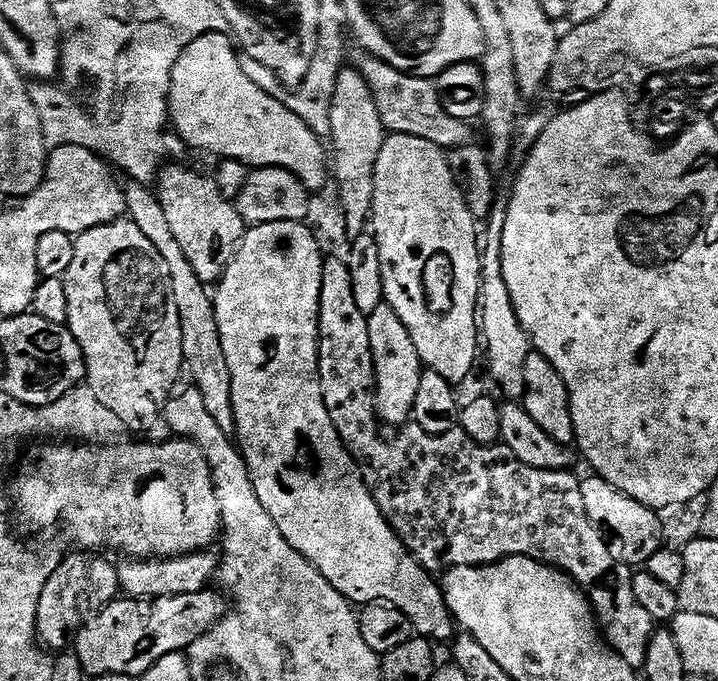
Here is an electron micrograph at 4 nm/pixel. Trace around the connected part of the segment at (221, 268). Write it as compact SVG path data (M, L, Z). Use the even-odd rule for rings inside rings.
M168 166L161 171L158 177L158 195L162 202L162 210L166 210L166 219L170 222L170 230L174 233L174 238L178 241L178 246L182 246L182 254L186 254L186 262L190 262L190 266L194 266L194 274L198 274L198 278L206 286L215 285L224 276L224 271L230 266L230 262L234 258L234 254L240 248L240 244L244 241L244 234L246 231L246 225L244 219L240 216L240 211L236 208L233 201L227 200L222 193L218 190L215 179L211 175L203 176L200 172L191 172L188 168L172 168L176 166Z

